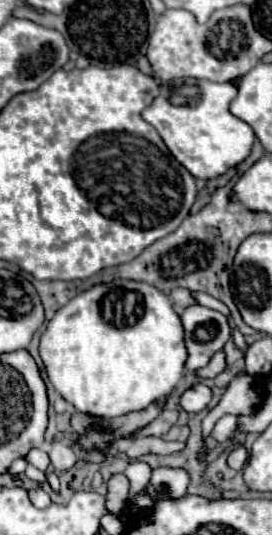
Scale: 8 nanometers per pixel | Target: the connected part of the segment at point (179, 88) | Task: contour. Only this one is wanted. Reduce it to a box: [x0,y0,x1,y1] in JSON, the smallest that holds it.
[142,79,256,181]

